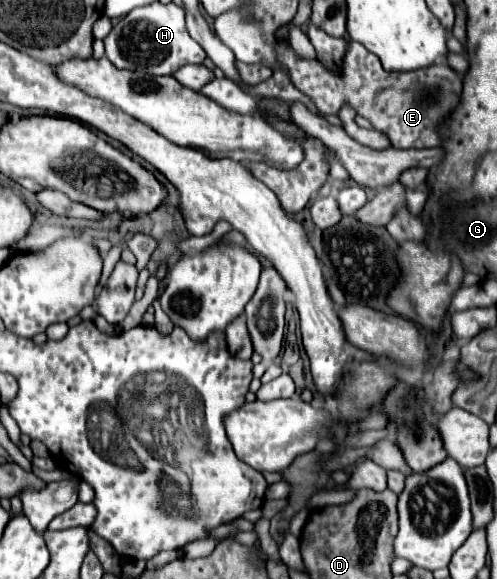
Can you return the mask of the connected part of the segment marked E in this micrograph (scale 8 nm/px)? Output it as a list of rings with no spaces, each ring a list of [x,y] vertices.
[[[286,41],[276,43],[276,53],[278,53],[278,61],[276,61],[274,69],[278,69],[280,65],[286,65],[286,69],[290,71],[292,83],[304,95],[312,97],[312,101],[316,103],[316,107],[322,113],[334,115],[344,103],[350,103],[358,115],[368,119],[372,123],[372,127],[376,131],[384,133],[390,139],[392,147],[398,147],[398,149],[410,149],[416,145],[416,141],[418,141],[418,149],[438,147],[440,145],[440,137],[436,133],[438,123],[452,113],[452,109],[458,105],[460,93],[462,93],[462,79],[446,63],[434,63],[434,67],[424,67],[418,71],[384,71],[380,59],[374,53],[370,53],[366,47],[362,47],[360,43],[354,43],[354,41],[350,41],[350,47],[348,47],[348,53],[344,57],[340,71],[328,71],[318,59],[310,59],[310,61],[300,59]]]

